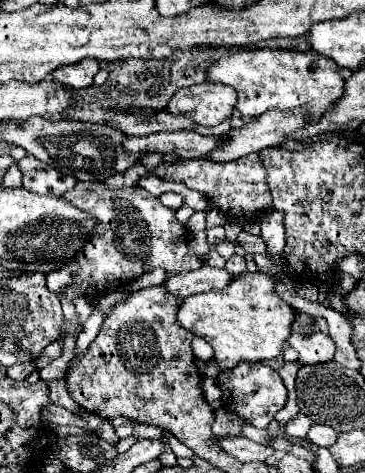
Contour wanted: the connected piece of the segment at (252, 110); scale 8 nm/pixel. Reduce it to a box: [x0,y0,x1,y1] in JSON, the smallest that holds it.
[206,48,344,118]

